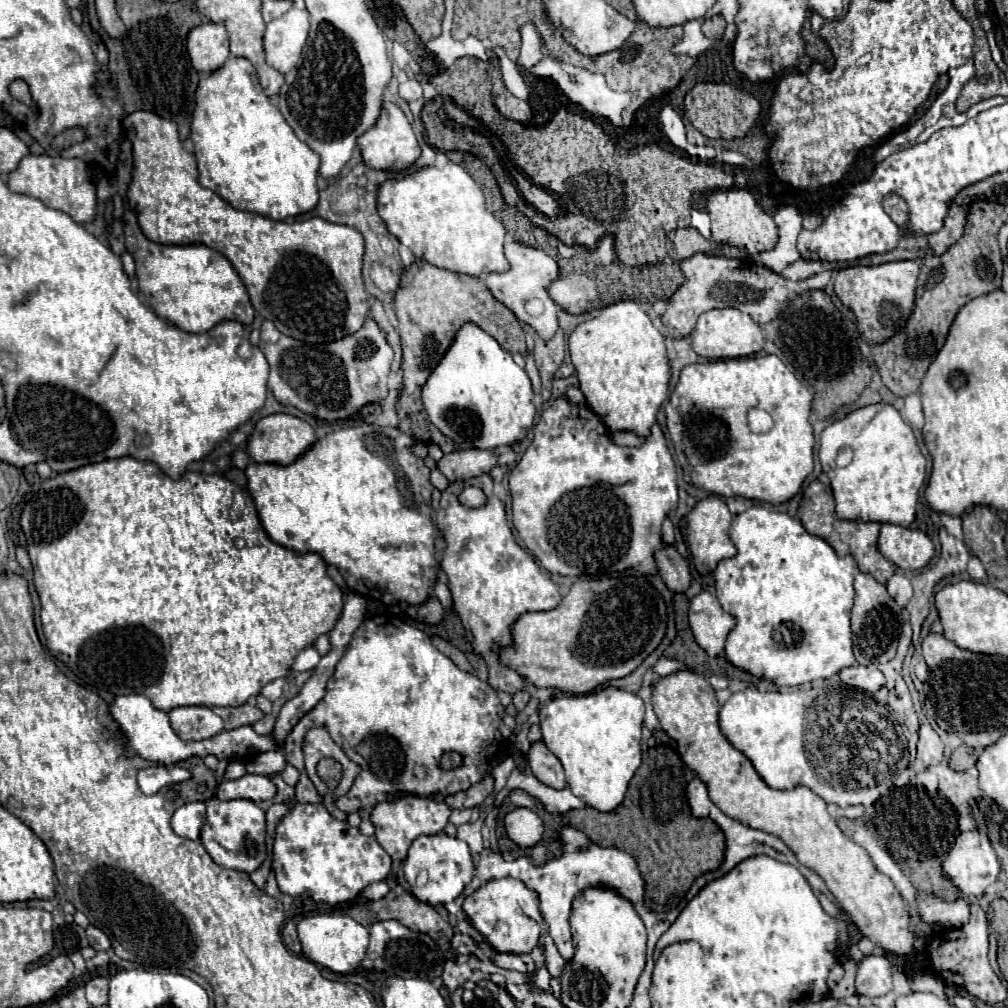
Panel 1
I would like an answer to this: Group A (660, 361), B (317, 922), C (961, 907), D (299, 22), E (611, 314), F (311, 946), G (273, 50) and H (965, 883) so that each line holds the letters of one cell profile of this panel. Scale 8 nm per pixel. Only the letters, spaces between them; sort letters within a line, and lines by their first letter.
A E
B F
C
D G
H

